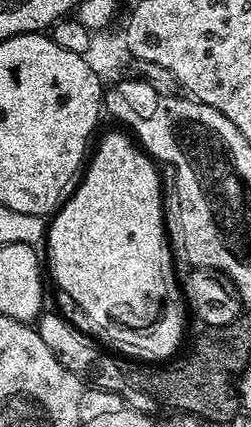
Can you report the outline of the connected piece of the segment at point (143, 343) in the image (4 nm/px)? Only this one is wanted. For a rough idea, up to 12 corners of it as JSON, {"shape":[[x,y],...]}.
{"shape":[[128,132],[52,214],[57,285],[168,359],[187,306],[161,177]]}

